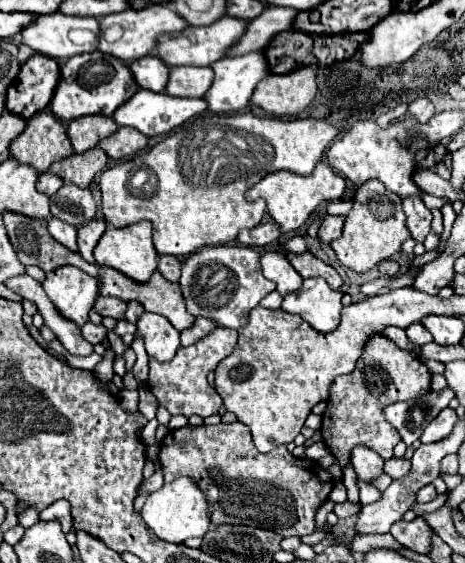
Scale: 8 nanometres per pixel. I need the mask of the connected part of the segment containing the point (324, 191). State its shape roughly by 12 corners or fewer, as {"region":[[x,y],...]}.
{"region":[[327,162],[307,176],[279,170],[247,190],[281,232],[297,230],[345,180]]}

